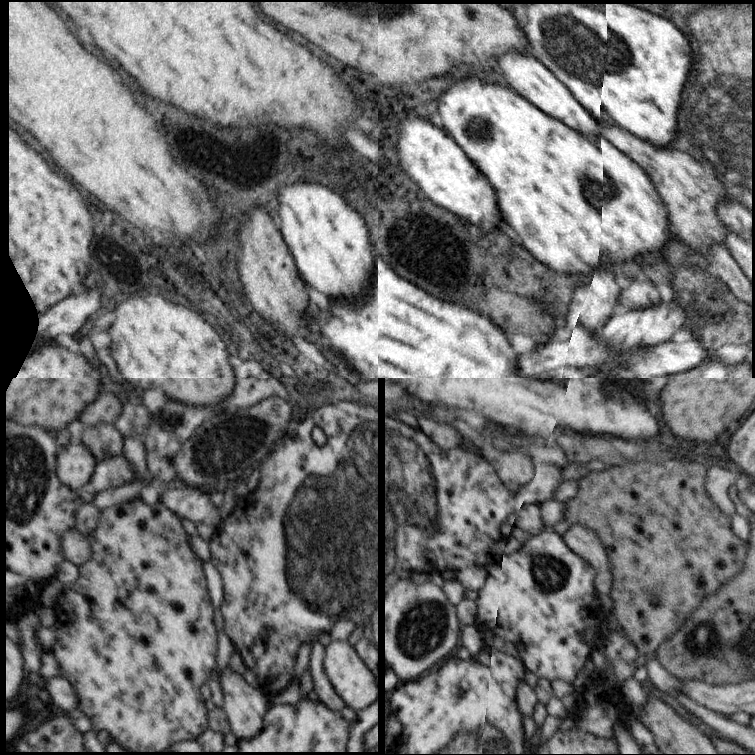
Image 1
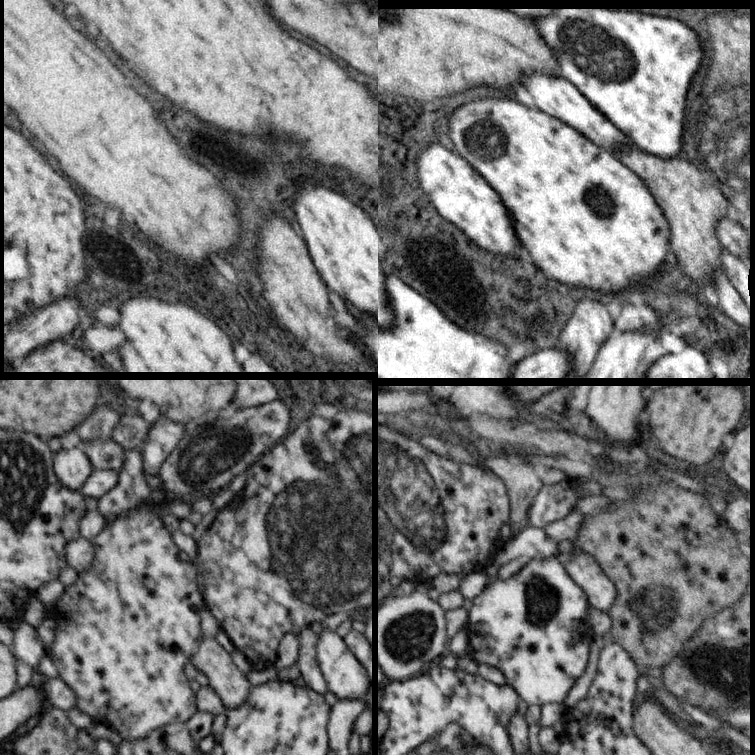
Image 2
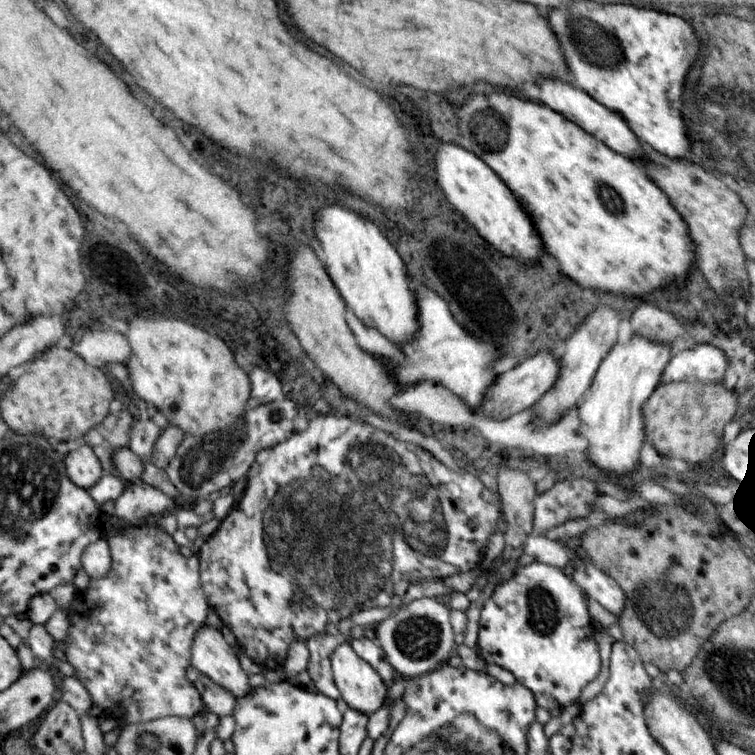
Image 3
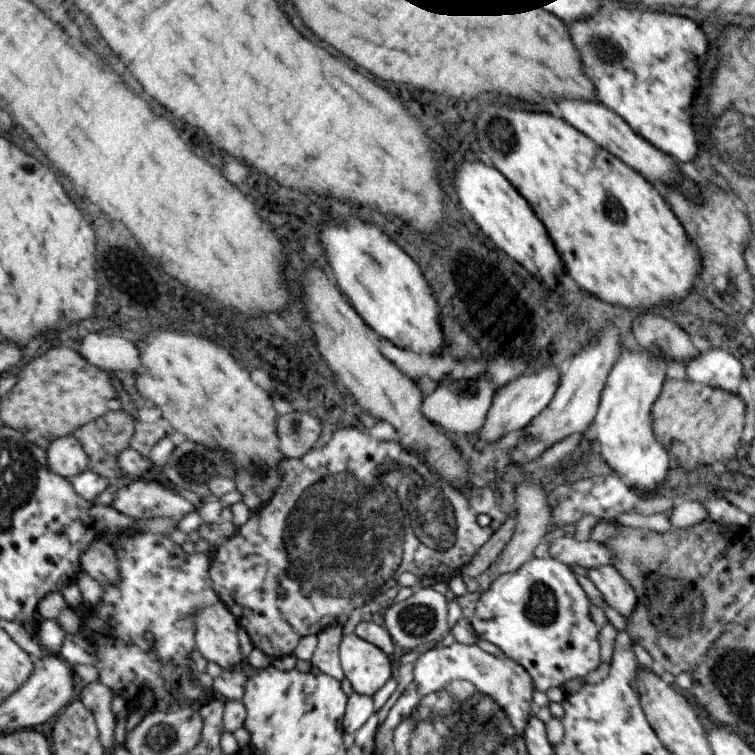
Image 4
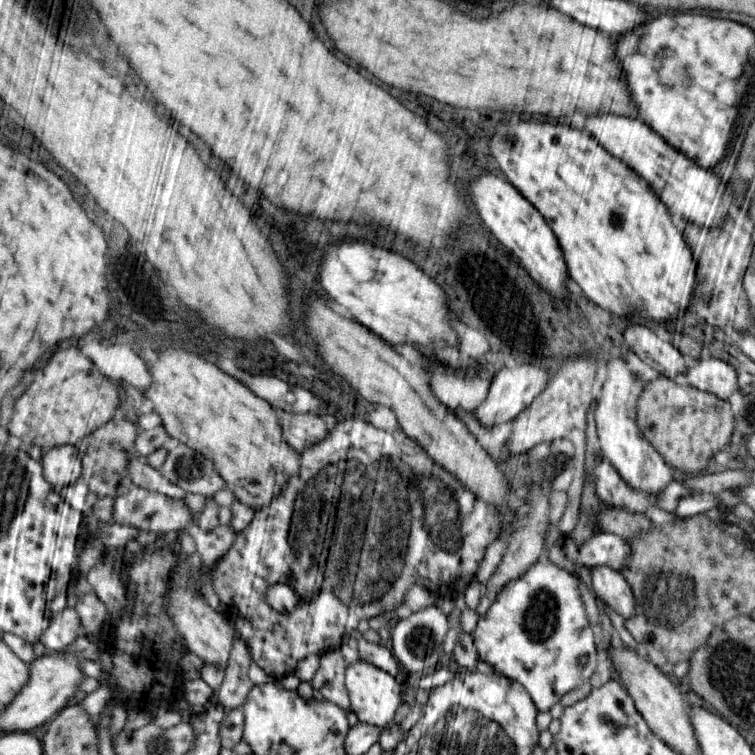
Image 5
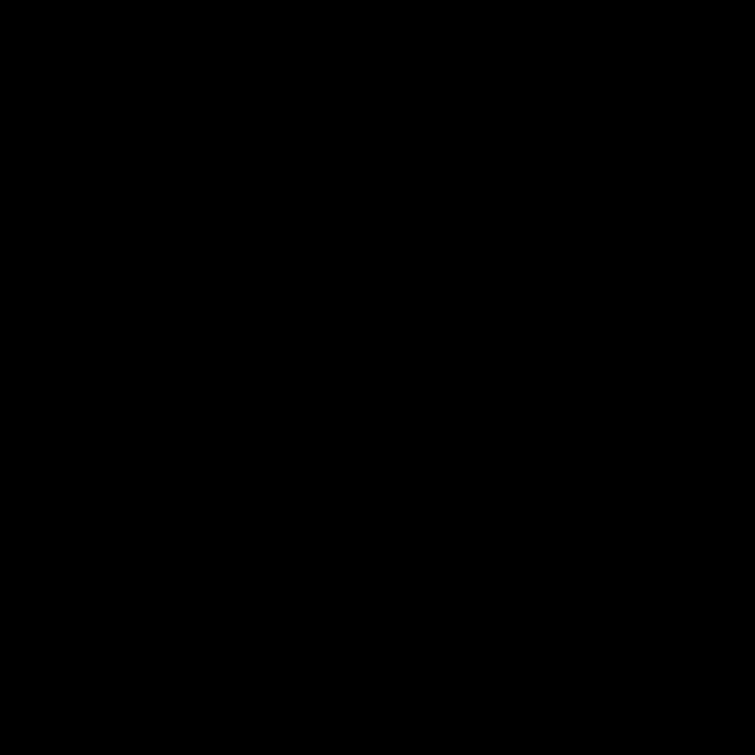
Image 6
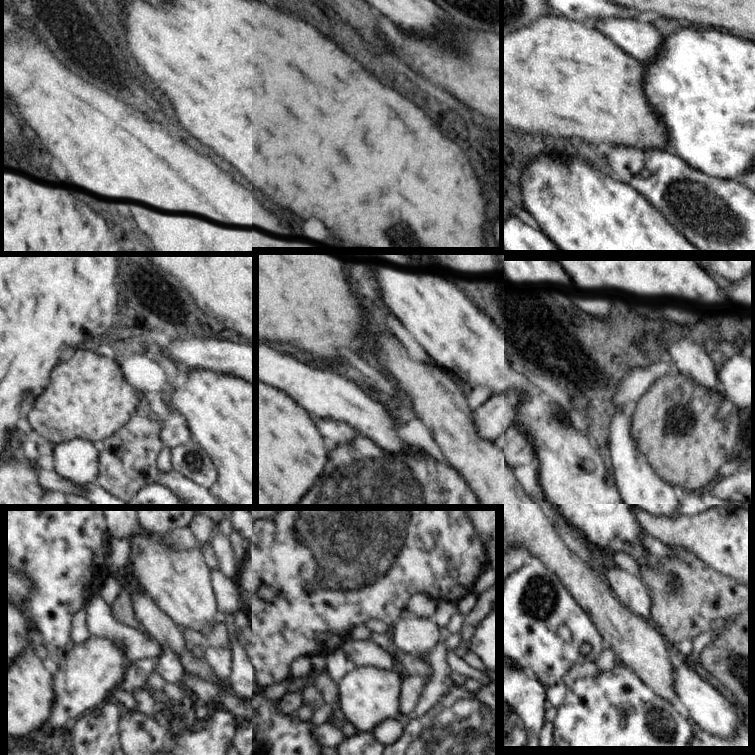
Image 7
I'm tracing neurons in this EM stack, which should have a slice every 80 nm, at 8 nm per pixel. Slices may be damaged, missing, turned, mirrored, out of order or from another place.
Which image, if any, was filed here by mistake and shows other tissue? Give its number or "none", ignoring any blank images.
none

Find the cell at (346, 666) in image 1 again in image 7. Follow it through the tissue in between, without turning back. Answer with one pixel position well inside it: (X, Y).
(367, 697)

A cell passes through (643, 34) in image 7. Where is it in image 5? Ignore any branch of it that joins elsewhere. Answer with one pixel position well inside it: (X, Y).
(616, 18)

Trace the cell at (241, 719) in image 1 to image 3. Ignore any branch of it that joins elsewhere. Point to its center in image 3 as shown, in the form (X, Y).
(213, 657)

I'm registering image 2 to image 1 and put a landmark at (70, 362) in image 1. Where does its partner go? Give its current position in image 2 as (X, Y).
(64, 356)

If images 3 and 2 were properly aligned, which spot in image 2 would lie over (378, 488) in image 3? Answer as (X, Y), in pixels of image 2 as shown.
(387, 489)

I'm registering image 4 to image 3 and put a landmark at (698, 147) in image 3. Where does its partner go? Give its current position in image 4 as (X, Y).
(692, 147)

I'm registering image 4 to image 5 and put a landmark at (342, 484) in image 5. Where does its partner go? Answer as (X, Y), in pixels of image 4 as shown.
(342, 495)

